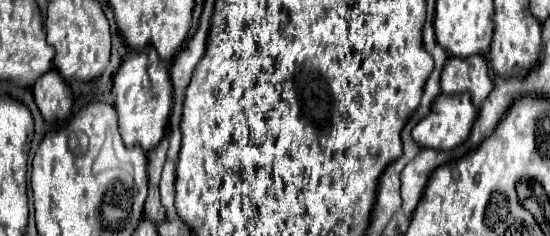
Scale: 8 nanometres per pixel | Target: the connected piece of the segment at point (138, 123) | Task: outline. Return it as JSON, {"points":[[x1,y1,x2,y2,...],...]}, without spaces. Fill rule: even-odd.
{"points":[[149,44,141,52,133,52,117,70,113,80,115,110,119,114,119,132,125,146,141,146,143,152,155,148,165,134,169,112,173,104,173,88,167,62,159,60,155,48]]}

